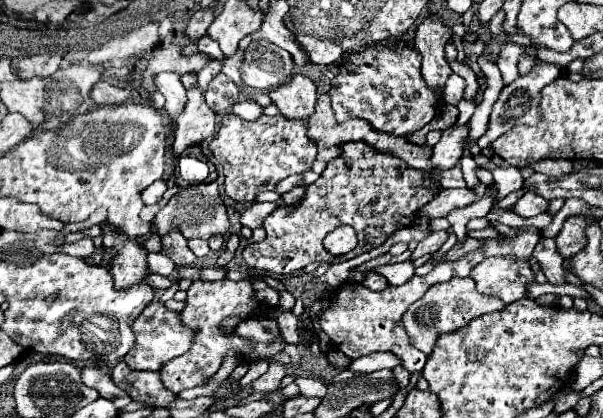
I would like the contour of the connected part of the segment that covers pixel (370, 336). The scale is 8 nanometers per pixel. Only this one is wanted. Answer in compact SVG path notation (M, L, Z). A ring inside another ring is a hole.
M524 228L524 232L516 238L508 238L504 242L498 242L498 240L488 240L484 248L456 260L456 262L444 262L444 264L438 264L428 276L412 276L406 284L402 286L388 286L386 290L382 292L372 292L368 290L362 282L344 282L336 288L332 300L330 300L330 306L322 312L320 316L320 328L322 332L328 334L330 342L342 350L348 358L360 358L360 356L366 356L370 352L392 352L398 356L400 364L410 372L420 372L426 364L426 356L422 356L422 352L418 352L414 346L410 346L410 342L406 340L406 332L404 332L404 326L400 322L400 316L402 312L414 302L418 300L430 286L438 284L438 282L446 282L454 276L468 276L470 270L482 262L484 258L488 256L514 256L518 260L530 260L532 258L532 250L534 250L534 244L538 242L538 230L536 228Z

